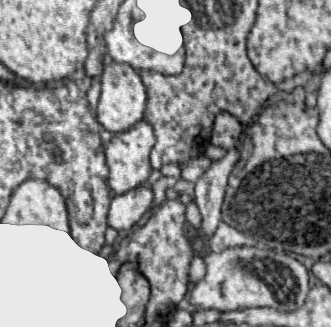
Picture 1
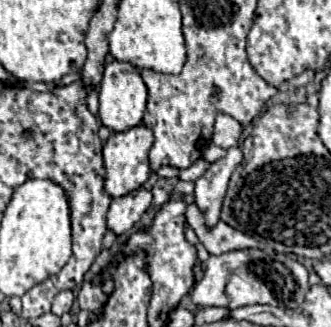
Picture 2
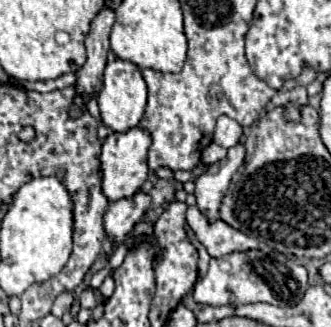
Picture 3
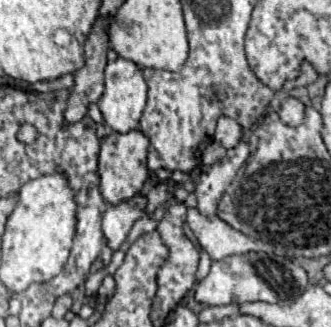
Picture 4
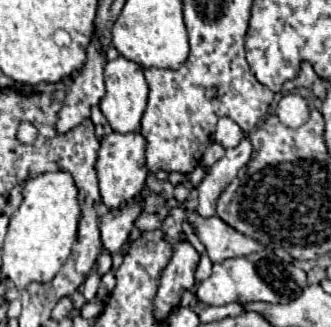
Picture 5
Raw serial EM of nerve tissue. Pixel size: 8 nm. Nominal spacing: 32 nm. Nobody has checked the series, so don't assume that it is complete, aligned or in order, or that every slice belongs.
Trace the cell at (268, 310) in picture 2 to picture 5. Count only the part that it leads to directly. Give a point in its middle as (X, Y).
(314, 312)

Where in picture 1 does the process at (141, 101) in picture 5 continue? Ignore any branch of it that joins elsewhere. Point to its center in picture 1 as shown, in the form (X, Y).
(121, 105)

